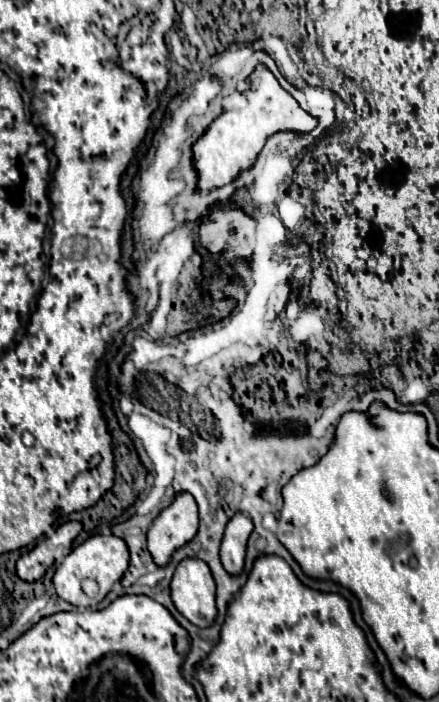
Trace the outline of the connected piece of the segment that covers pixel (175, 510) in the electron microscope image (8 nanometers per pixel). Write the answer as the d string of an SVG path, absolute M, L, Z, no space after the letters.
M180 493L180 495L176 495L174 503L156 517L156 521L152 523L152 527L148 531L148 551L154 559L154 563L158 567L168 565L168 561L172 559L172 553L176 549L184 547L188 541L192 541L192 537L196 533L198 533L198 507L196 507L196 501L190 493Z

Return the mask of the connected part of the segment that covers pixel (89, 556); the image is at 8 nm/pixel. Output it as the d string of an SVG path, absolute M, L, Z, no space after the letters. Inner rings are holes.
M92 535L82 545L78 545L70 555L66 555L66 559L62 561L60 569L54 573L56 593L64 601L72 603L74 607L90 607L90 605L96 605L96 603L100 603L106 597L106 593L112 589L112 585L124 577L124 571L128 569L128 561L130 561L128 547L126 547L126 543L122 539L118 539L114 535ZM84 579L92 579L92 581L98 583L100 591L98 591L98 595L94 599L88 597L82 591L80 585L82 585Z

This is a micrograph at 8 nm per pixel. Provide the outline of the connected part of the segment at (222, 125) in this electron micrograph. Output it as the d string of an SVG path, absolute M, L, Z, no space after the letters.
M258 67L250 77L250 89L248 89L248 107L238 109L238 111L224 111L222 117L218 117L208 131L196 141L194 145L194 163L200 175L198 187L202 191L210 191L214 187L226 185L232 179L238 177L238 171L250 169L254 159L258 157L260 149L264 147L266 139L272 133L278 131L300 131L308 133L316 127L316 119L300 109L300 105L294 101L292 95L288 95L276 77L264 69Z

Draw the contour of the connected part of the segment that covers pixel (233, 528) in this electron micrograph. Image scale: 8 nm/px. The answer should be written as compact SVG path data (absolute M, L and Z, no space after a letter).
M236 513L226 525L226 533L222 539L222 549L220 549L220 559L222 559L224 569L230 575L240 575L244 569L246 543L248 543L252 529L254 529L252 519L242 513Z

